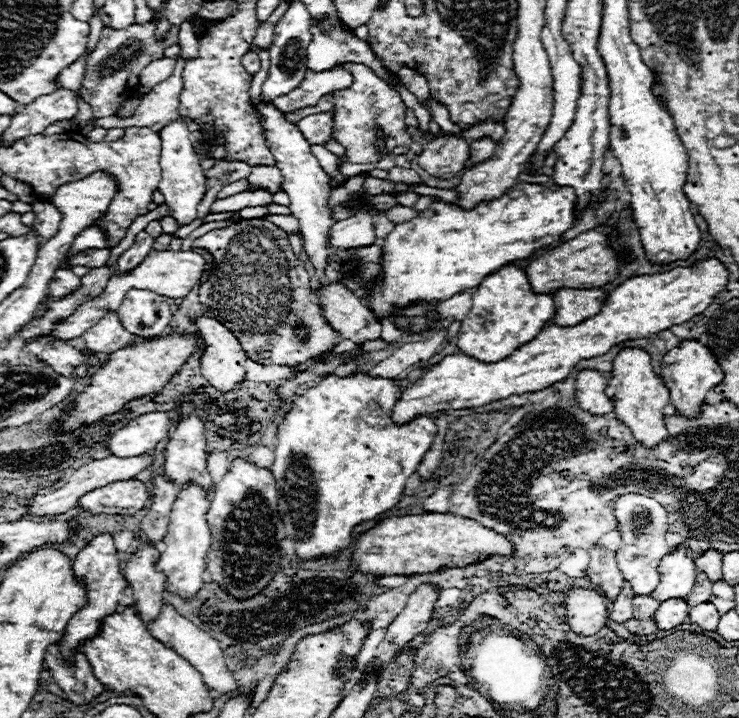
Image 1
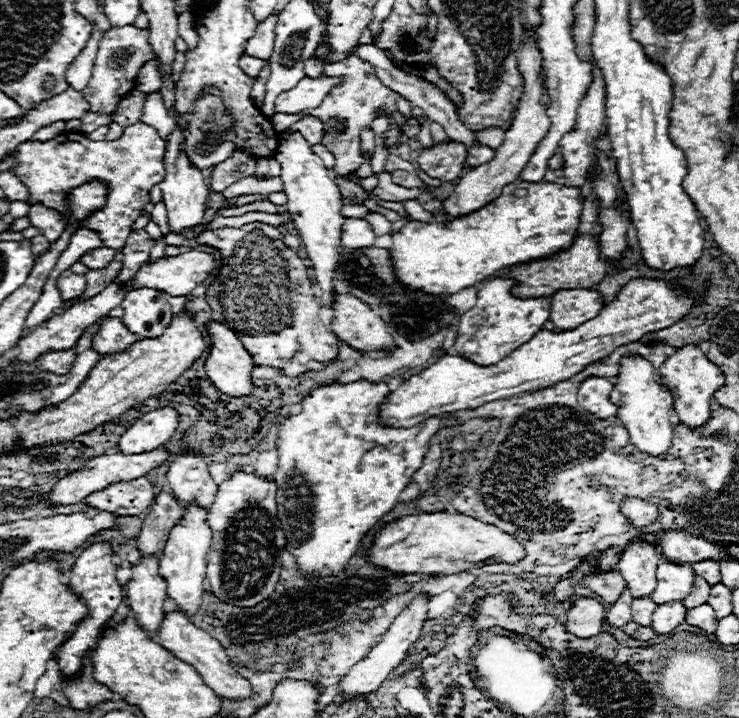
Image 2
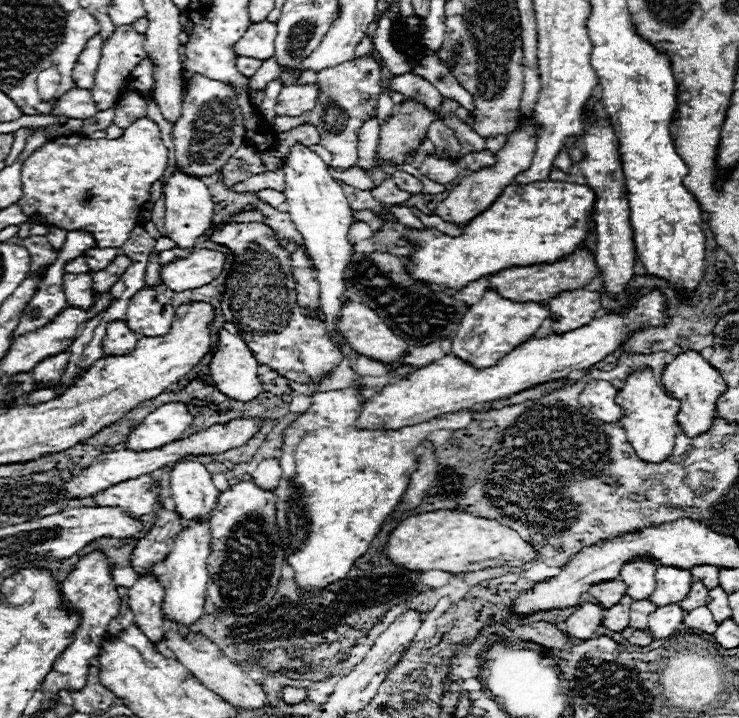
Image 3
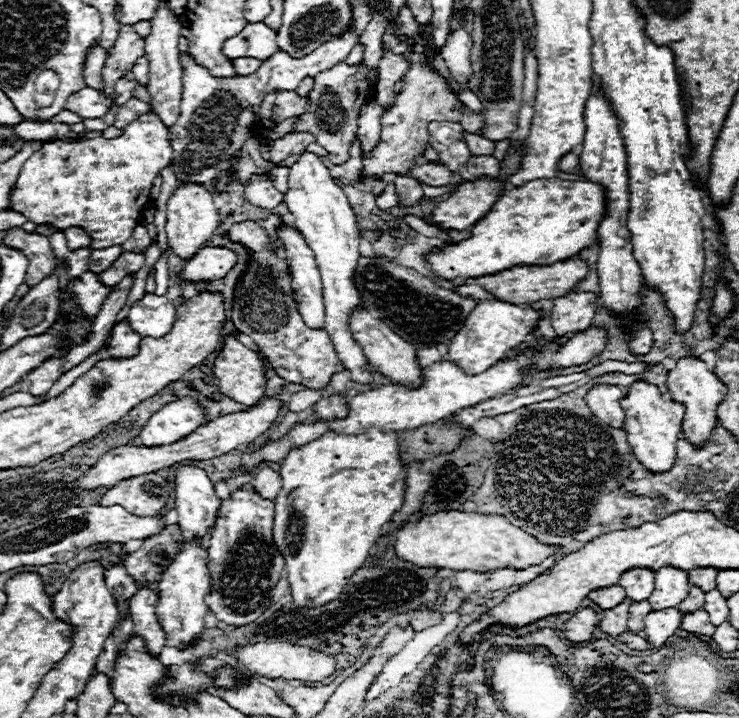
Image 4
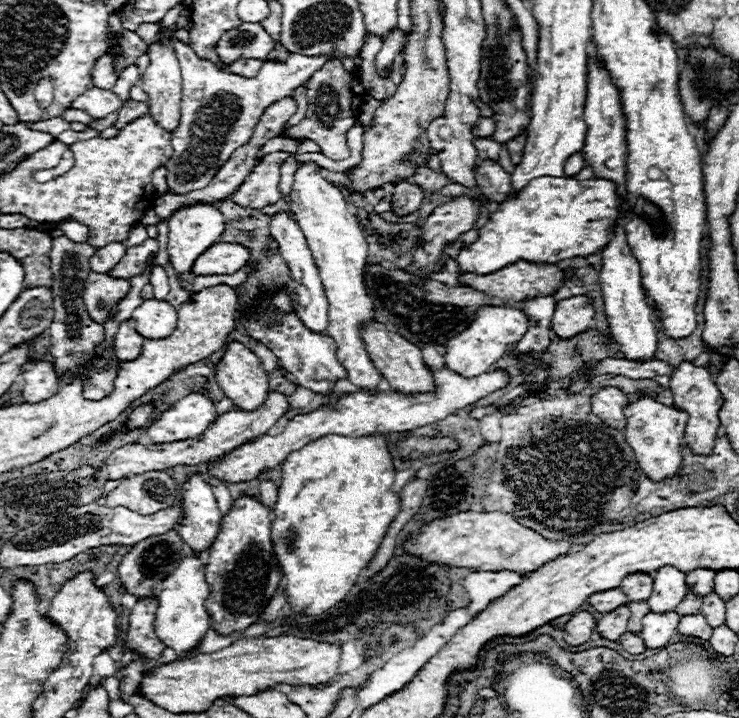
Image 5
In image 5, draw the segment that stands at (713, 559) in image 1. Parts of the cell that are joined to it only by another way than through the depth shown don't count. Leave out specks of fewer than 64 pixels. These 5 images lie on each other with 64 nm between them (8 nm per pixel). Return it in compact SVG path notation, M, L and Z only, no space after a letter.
M698 568L686 574L686 582L690 586L692 592L698 592L698 596L706 596L710 590L714 590L714 570L706 570L706 568Z

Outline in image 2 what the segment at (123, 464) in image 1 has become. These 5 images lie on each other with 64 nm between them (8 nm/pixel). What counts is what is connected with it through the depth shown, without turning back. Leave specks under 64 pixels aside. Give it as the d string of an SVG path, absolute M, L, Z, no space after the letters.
M156 448L152 452L142 452L142 454L122 454L122 452L114 452L114 454L96 456L84 468L80 468L74 474L68 474L66 478L62 478L52 488L52 492L48 494L48 502L54 502L56 506L68 506L68 504L82 502L92 492L98 492L98 490L114 484L114 482L126 482L126 480L136 480L140 476L146 476L152 468L158 468L160 464L168 462L170 456L172 456L172 452L168 448Z

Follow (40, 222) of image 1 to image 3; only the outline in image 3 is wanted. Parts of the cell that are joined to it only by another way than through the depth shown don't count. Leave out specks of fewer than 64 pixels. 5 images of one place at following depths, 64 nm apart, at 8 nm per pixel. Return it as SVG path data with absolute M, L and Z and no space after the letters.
M50 226L48 240L50 240L50 244L52 244L52 248L54 248L56 252L60 252L60 250L62 250L62 246L64 246L64 238L66 238L66 230L56 228L56 226Z

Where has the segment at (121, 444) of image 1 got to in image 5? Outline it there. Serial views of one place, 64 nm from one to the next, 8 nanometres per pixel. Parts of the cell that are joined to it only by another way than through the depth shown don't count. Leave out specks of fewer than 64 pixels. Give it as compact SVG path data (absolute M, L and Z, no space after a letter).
M194 392L164 410L148 428L148 436L154 444L188 440L200 436L216 418L216 404L208 396Z

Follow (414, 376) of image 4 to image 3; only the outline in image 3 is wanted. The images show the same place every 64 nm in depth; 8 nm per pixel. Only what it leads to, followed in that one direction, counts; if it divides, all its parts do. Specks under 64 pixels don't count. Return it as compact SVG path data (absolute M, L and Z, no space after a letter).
M352 300L346 302L344 308L342 308L342 320L340 320L340 324L338 324L338 330L340 330L340 334L346 338L346 342L348 342L354 350L358 350L362 356L368 356L368 358L378 360L378 362L384 362L384 364L390 366L394 372L406 366L406 364L404 364L404 356L408 354L408 348L410 348L410 346L408 346L402 338L398 338L398 336L374 314L374 310L370 310L368 306L358 304L358 302L352 302Z

